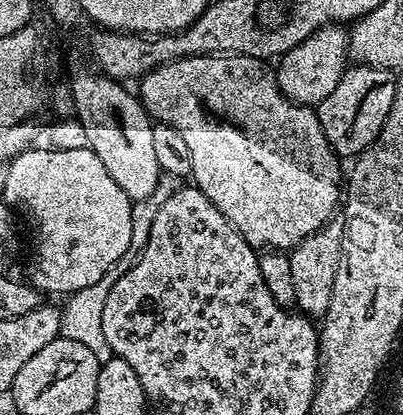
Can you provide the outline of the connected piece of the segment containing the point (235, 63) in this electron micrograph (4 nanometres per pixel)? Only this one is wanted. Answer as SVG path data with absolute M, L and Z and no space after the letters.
M191 55L156 67L153 71L147 71L139 80L138 86L140 86L138 98L151 118L156 123L165 123L178 129L178 133L182 133L182 141L186 141L188 158L192 161L191 182L199 191L206 193L206 197L218 209L218 213L222 213L222 217L226 217L226 221L230 221L233 229L252 247L291 252L292 248L329 222L335 216L332 215L335 211L337 214L338 204L342 199L341 160L326 141L326 133L322 133L322 125L318 121L315 110L299 101L286 98L278 89L273 68L265 60L245 55Z

